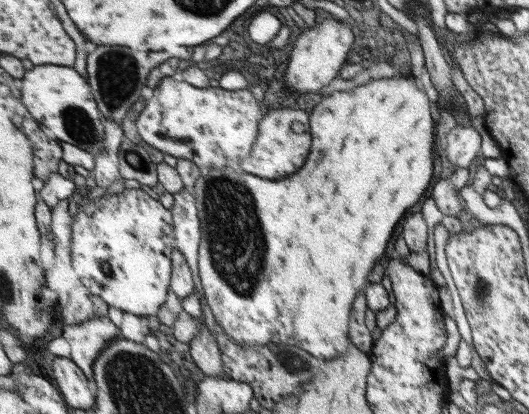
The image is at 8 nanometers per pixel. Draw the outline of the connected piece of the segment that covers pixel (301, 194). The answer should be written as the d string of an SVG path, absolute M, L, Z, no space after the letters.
M386 76L384 80L374 80L368 86L354 88L352 92L342 92L344 88L348 88L348 86L341 85L322 96L322 101L309 114L313 135L312 151L309 153L305 167L295 172L296 176L287 176L284 180L266 180L266 178L242 171L234 172L234 184L232 184L230 168L222 170L222 168L199 167L201 173L198 180L195 180L196 184L192 188L192 194L201 220L201 241L198 251L200 290L203 293L203 299L207 302L209 316L213 317L213 320L236 344L255 346L255 344L282 342L297 346L321 361L332 360L346 354L350 345L348 318L350 318L352 302L362 292L364 284L368 282L368 274L374 268L374 264L376 262L382 264L382 256L386 252L386 246L392 240L392 232L402 220L400 216L408 208L412 208L422 198L426 188L430 186L432 172L434 172L432 170L432 146L434 146L436 120L432 118L432 102L416 86L414 78Z

